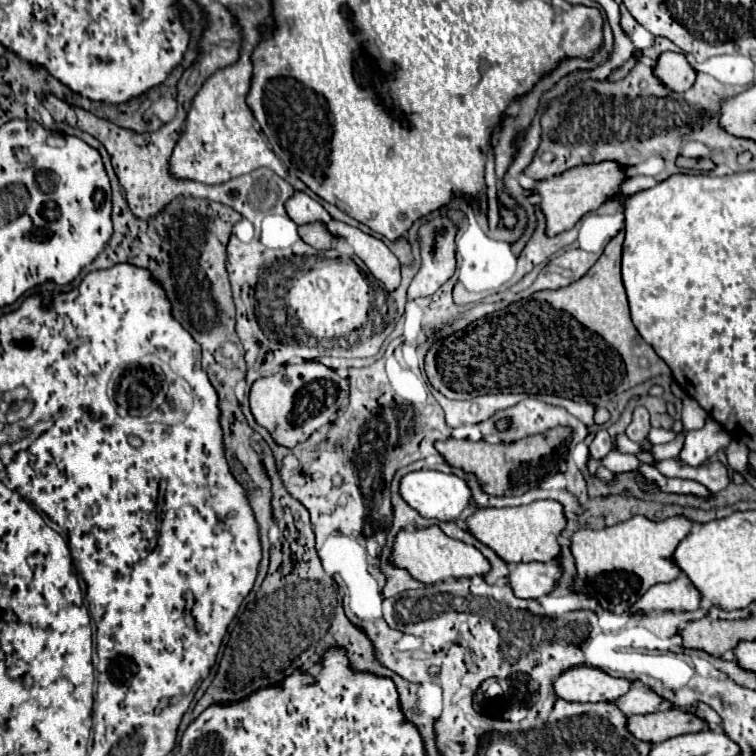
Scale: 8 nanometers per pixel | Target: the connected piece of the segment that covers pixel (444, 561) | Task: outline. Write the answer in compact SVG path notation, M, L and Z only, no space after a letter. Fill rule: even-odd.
M432 525L426 529L402 529L398 531L394 539L394 549L390 553L390 563L394 567L406 569L412 579L420 583L438 583L446 579L458 579L458 577L472 577L472 575L486 575L490 571L490 563L486 557L472 545L466 545L462 541L446 537L440 527Z

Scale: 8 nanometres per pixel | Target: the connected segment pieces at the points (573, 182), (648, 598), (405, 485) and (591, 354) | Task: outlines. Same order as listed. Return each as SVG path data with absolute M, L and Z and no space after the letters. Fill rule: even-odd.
M604 161L598 165L580 165L562 175L544 179L532 187L532 193L540 195L540 211L546 217L546 235L554 237L572 229L582 215L596 211L604 201L616 197L620 183L624 181L624 169L614 161Z
M686 575L670 583L658 583L650 587L632 607L632 613L652 611L694 611L700 605L700 593L692 587Z
M426 469L406 473L400 479L400 497L422 517L438 519L438 521L452 521L470 505L470 489L466 487L466 483L460 477L452 473L448 475L448 473L426 471Z
M620 231L606 245L600 259L592 269L564 289L538 291L528 299L516 301L502 311L476 319L462 331L454 331L448 337L434 339L428 349L426 375L430 385L450 399L472 399L484 393L546 393L566 397L578 403L590 403L594 407L604 405L616 393L626 391L650 377L670 375L666 363L654 353L654 349L638 335L630 321L628 301L620 275L624 231ZM640 359L648 361L648 369L640 369Z

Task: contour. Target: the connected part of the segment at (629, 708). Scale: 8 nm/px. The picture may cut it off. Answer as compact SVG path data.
M634 681L630 685L630 691L614 701L614 705L626 717L640 715L640 713L654 713L660 707L660 703L662 703L662 699L654 691L650 691L644 683L640 683L640 681Z

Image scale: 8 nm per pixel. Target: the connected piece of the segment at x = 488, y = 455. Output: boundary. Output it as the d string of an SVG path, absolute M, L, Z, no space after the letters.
M554 427L544 435L524 437L510 445L504 445L504 443L490 445L486 441L474 443L474 441L446 439L446 441L436 441L434 447L450 467L458 467L466 473L476 475L484 493L500 497L500 495L522 495L538 487L548 473L556 473L562 461L562 449L566 447L568 437L570 437L568 427Z

